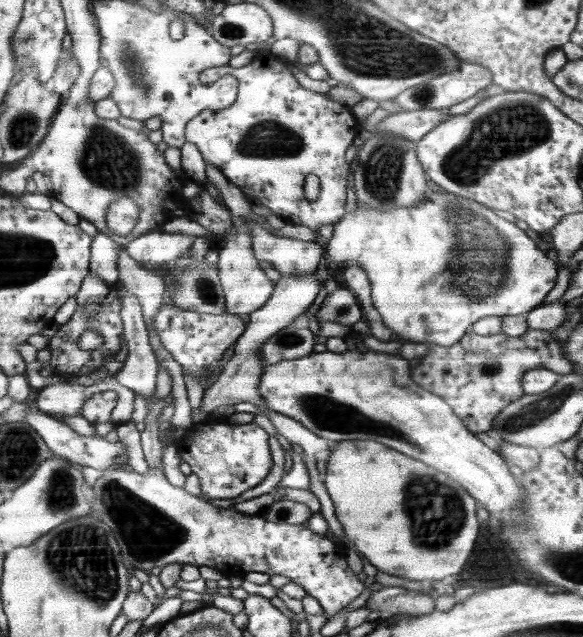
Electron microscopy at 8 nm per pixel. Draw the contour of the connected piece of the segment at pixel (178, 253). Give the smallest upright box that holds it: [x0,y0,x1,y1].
[125,231,196,271]

